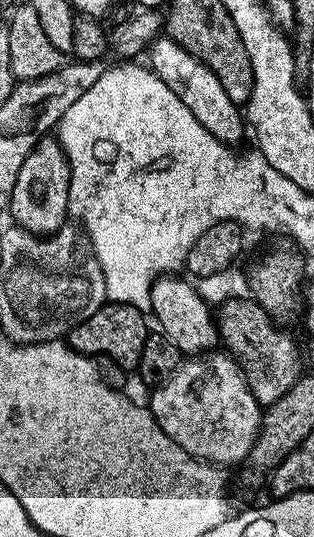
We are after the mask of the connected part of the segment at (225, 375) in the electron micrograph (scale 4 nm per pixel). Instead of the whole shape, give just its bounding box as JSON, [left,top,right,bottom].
[149,351,264,467]

